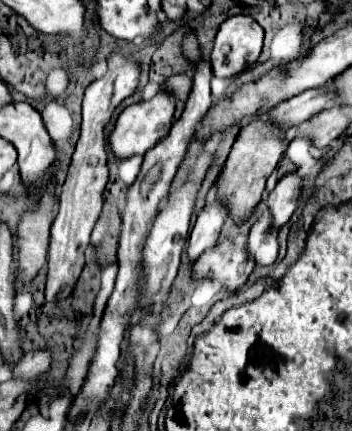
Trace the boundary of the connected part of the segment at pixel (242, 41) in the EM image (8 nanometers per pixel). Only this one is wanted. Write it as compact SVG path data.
M233 16L225 20L215 36L211 66L217 78L233 78L247 64L259 58L263 46L263 28L249 16Z

